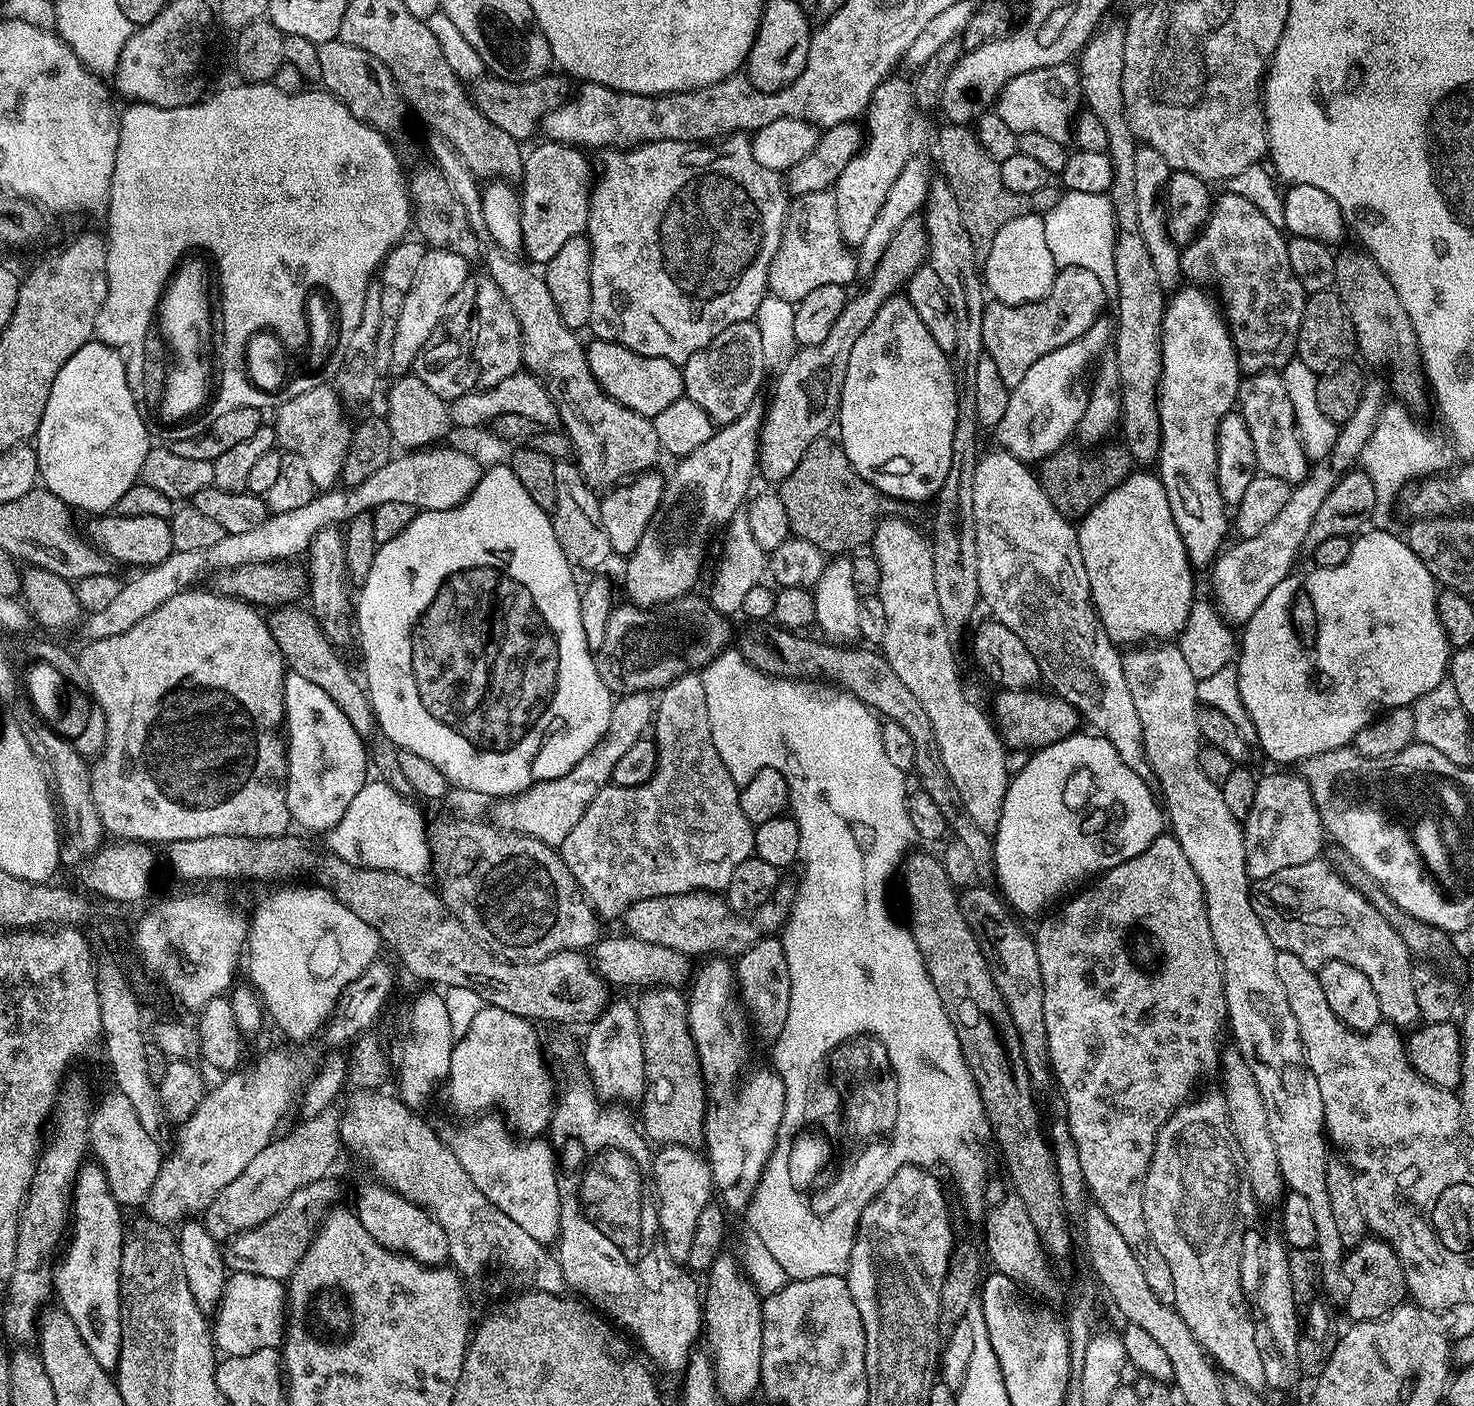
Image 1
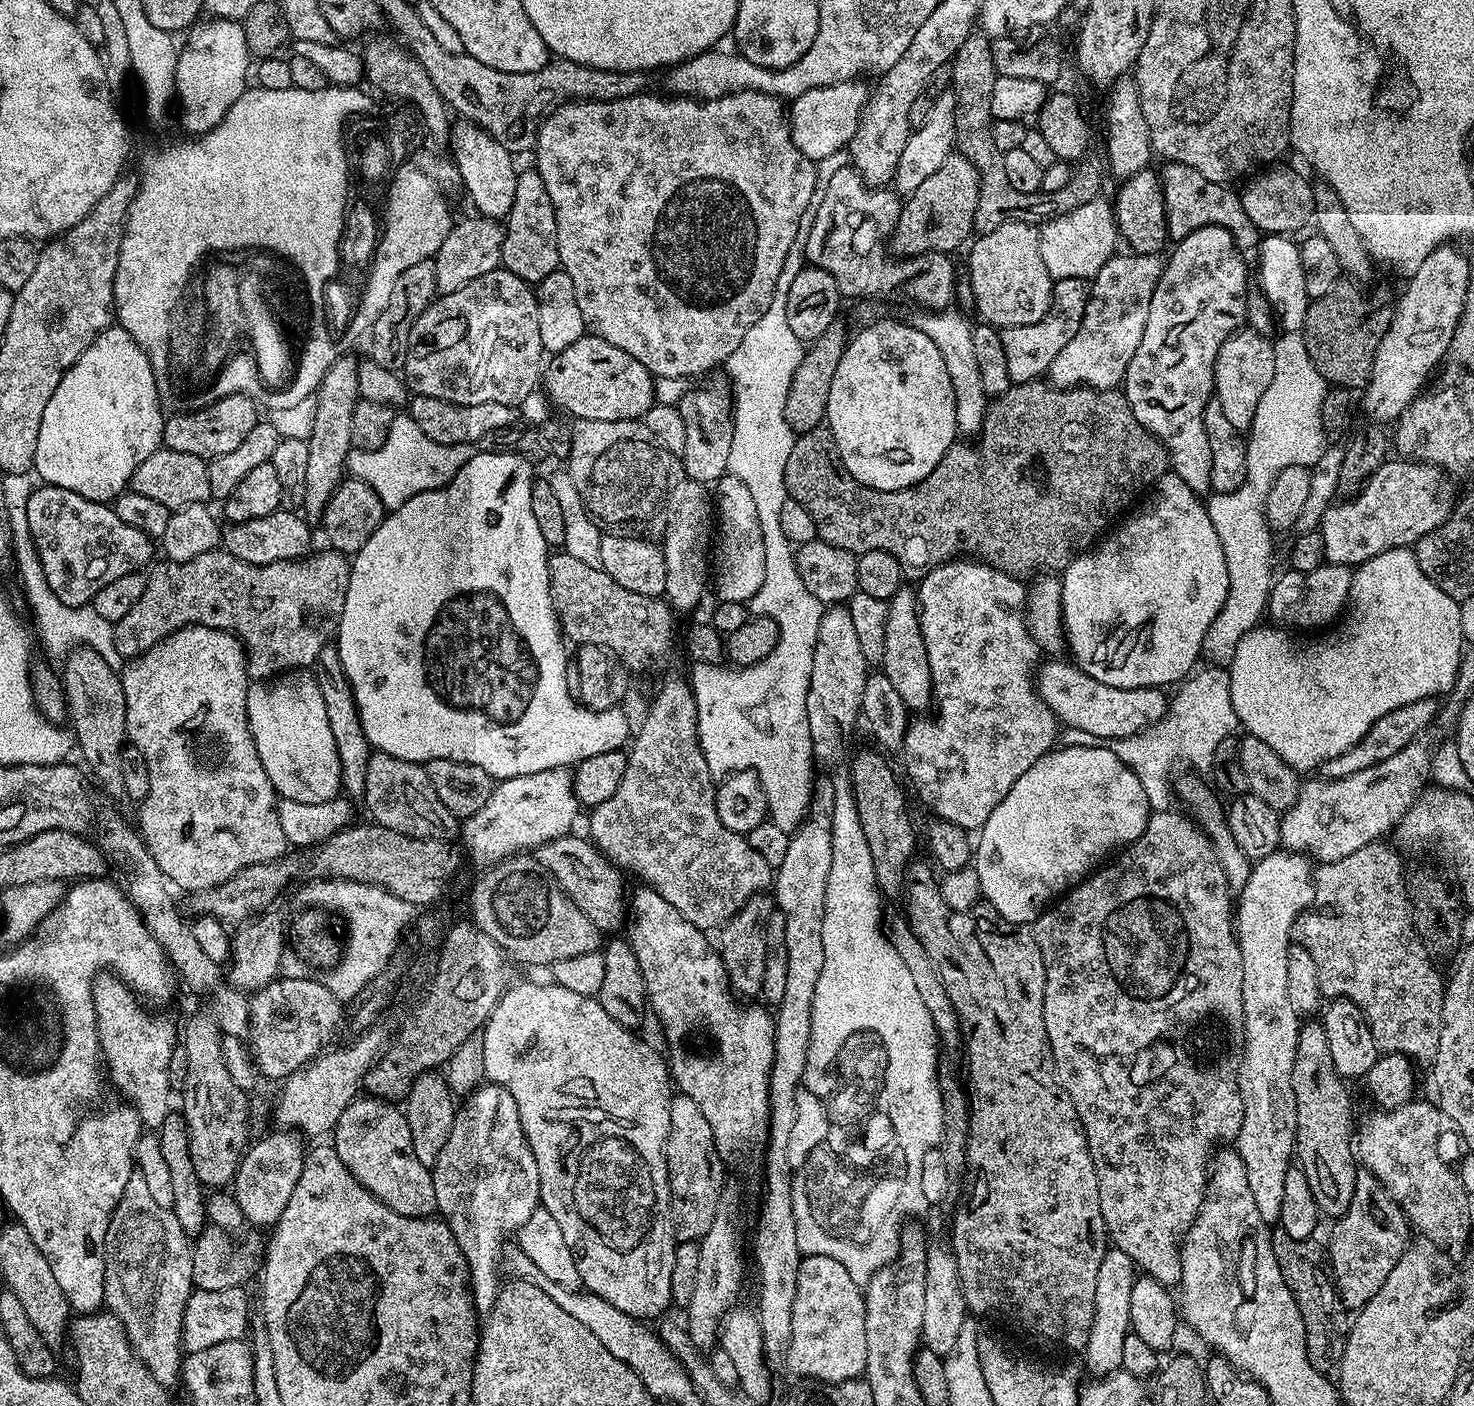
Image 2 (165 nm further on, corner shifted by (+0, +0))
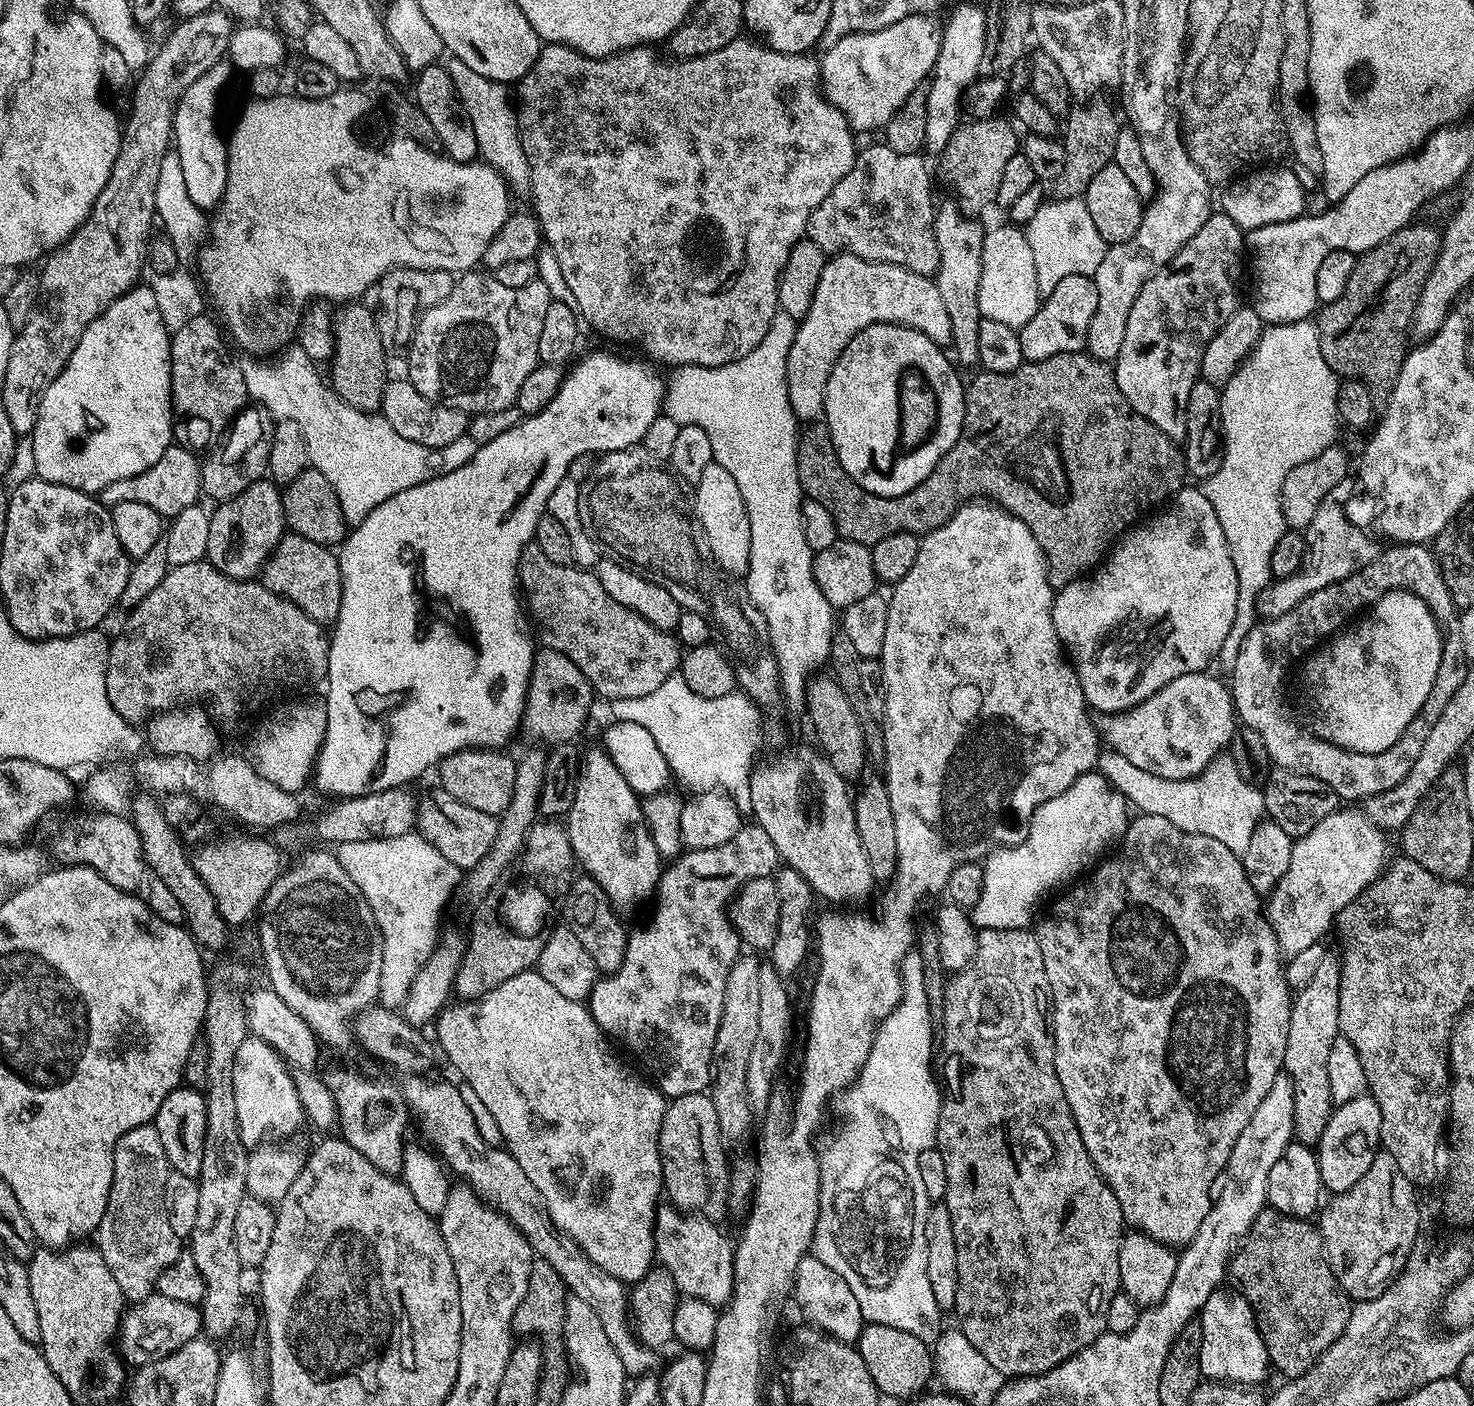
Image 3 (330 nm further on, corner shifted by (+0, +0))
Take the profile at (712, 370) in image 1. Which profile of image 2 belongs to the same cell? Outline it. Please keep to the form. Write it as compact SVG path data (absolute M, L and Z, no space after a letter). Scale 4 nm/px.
M689 387L678 407L682 422L686 422L686 450L678 457L679 463L684 463L682 472L694 482L715 485L728 472L730 442L734 442L731 399L712 388Z

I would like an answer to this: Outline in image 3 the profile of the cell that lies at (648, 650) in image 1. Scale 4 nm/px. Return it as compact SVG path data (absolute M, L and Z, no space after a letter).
M544 648L537 651L536 661L532 664L532 677L528 683L528 698L524 705L523 727L528 728L528 736L534 740L532 742L540 742L540 739L549 740L549 745L567 744L575 741L576 735L584 728L584 723L588 720L588 715L592 712L592 700L594 701L594 693L592 686L586 674L582 674L582 670L570 662L570 658L566 658L566 654L556 652L552 648Z

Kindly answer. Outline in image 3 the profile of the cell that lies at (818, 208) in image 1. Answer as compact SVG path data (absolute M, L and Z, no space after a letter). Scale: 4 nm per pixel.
M883 142L870 145L865 152L863 149L857 155L856 165L840 179L838 186L834 186L834 190L830 190L830 194L822 202L822 206L818 206L818 210L814 210L814 214L808 223L807 239L817 244L825 254L849 252L863 260L881 260L883 264L897 264L906 270L914 270L914 274L935 277L936 271L938 270L940 251L938 250L938 242L934 238L936 213L934 211L934 203L932 204L932 176L928 173L928 164L922 157L923 155L920 154L898 154L898 150L890 150L888 145Z

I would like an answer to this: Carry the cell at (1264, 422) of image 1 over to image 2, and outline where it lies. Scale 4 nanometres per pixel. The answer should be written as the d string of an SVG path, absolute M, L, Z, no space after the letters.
M1244 326L1218 350L1218 358L1214 362L1214 398L1226 413L1226 419L1235 428L1247 430L1252 427L1252 419L1258 410L1258 402L1262 394L1266 394L1266 386L1270 386L1274 378L1274 343L1261 332Z

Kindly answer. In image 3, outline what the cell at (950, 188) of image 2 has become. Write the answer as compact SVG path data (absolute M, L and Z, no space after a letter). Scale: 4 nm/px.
M999 115L990 116L987 120L969 119L961 122L950 134L950 142L946 142L944 151L939 157L940 176L952 187L955 203L961 213L980 214L987 204L996 204L998 185L1002 179L1002 173L1006 162L1018 154L1017 129L1011 123L1000 120Z

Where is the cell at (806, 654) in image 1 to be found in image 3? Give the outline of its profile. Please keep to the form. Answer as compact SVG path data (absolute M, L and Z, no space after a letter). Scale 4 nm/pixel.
M533 542L524 549L520 559L518 584L531 619L534 624L536 619L536 624L540 627L543 647L566 654L566 658L570 658L570 662L574 662L582 674L586 674L597 697L605 696L608 702L639 698L658 690L662 682L678 672L682 659L680 640L671 631L654 627L646 622L646 618L642 618L642 614L630 610L622 602L616 602L606 592L602 582L598 582L595 571L550 562L550 558L546 558L546 554L542 554L542 550Z

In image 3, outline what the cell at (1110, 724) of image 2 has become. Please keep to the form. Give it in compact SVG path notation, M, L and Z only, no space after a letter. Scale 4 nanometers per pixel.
M1211 671L1191 672L1182 674L1182 678L1174 678L1162 686L1146 702L1134 706L1125 712L1110 712L1101 715L1095 721L1096 731L1100 739L1111 751L1122 754L1126 762L1134 762L1138 770L1154 774L1158 778L1167 780L1189 780L1199 772L1204 771L1213 760L1221 755L1220 752L1229 747L1232 737L1238 731L1238 717L1236 707L1232 705L1232 693L1229 685L1224 684L1216 676L1211 676Z

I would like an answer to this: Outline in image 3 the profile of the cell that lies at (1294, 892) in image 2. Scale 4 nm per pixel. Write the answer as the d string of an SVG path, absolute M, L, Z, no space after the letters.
M1344 806L1335 812L1331 812L1326 818L1322 818L1322 822L1318 822L1317 826L1314 826L1314 829L1310 830L1310 834L1299 837L1292 845L1290 863L1288 870L1275 885L1272 891L1269 893L1267 902L1266 902L1266 915L1268 917L1268 923L1275 932L1275 936L1279 942L1281 948L1281 953L1287 957L1291 957L1294 954L1298 954L1301 950L1306 950L1307 946L1312 946L1316 943L1319 943L1327 934L1333 931L1334 925L1336 923L1336 916L1339 912L1343 910L1345 906L1348 905L1354 898L1358 898L1358 894L1362 894L1370 887L1376 879L1379 878L1380 873L1384 871L1386 865L1389 863L1390 855L1388 856L1388 840L1389 838L1386 835L1384 829L1379 828L1368 815L1365 815L1363 811L1358 810L1355 812L1355 807Z

